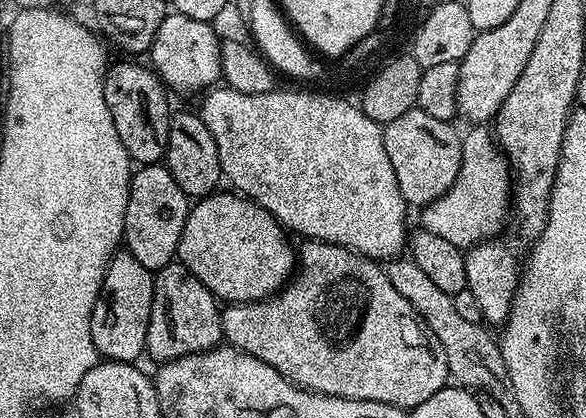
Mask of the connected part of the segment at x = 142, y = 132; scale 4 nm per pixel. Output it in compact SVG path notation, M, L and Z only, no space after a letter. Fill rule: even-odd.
M128 61L132 63L116 63L104 72L104 96L106 97L106 109L110 109L110 117L114 121L114 129L118 129L118 137L126 149L129 159L136 165L156 165L168 154L168 95L159 75L151 66L143 67L140 61Z

